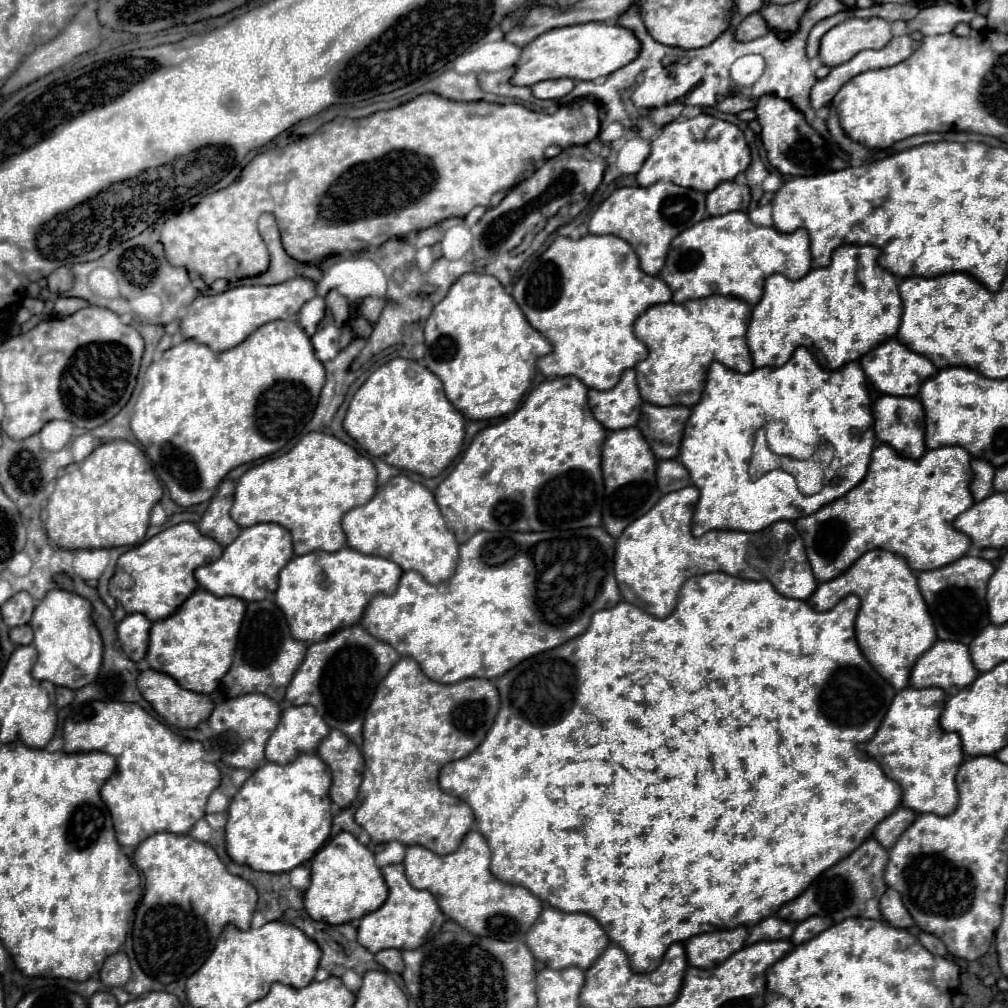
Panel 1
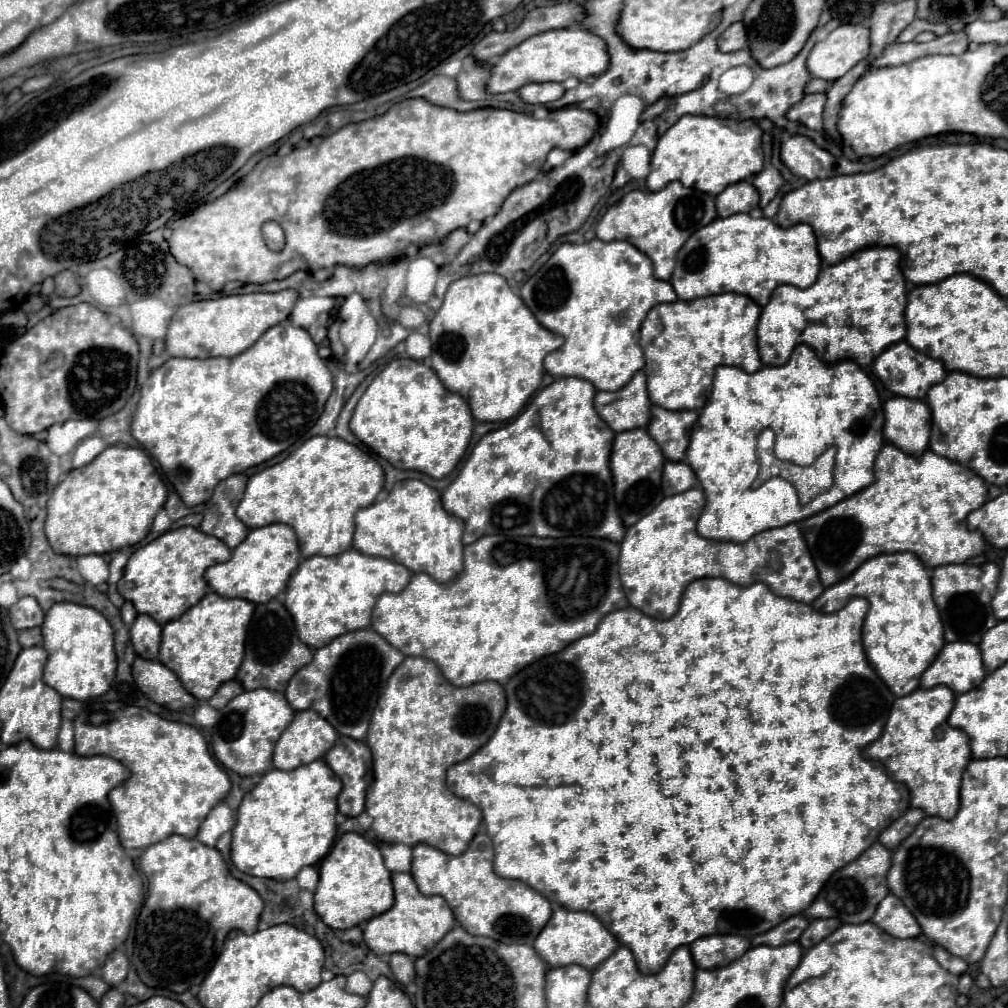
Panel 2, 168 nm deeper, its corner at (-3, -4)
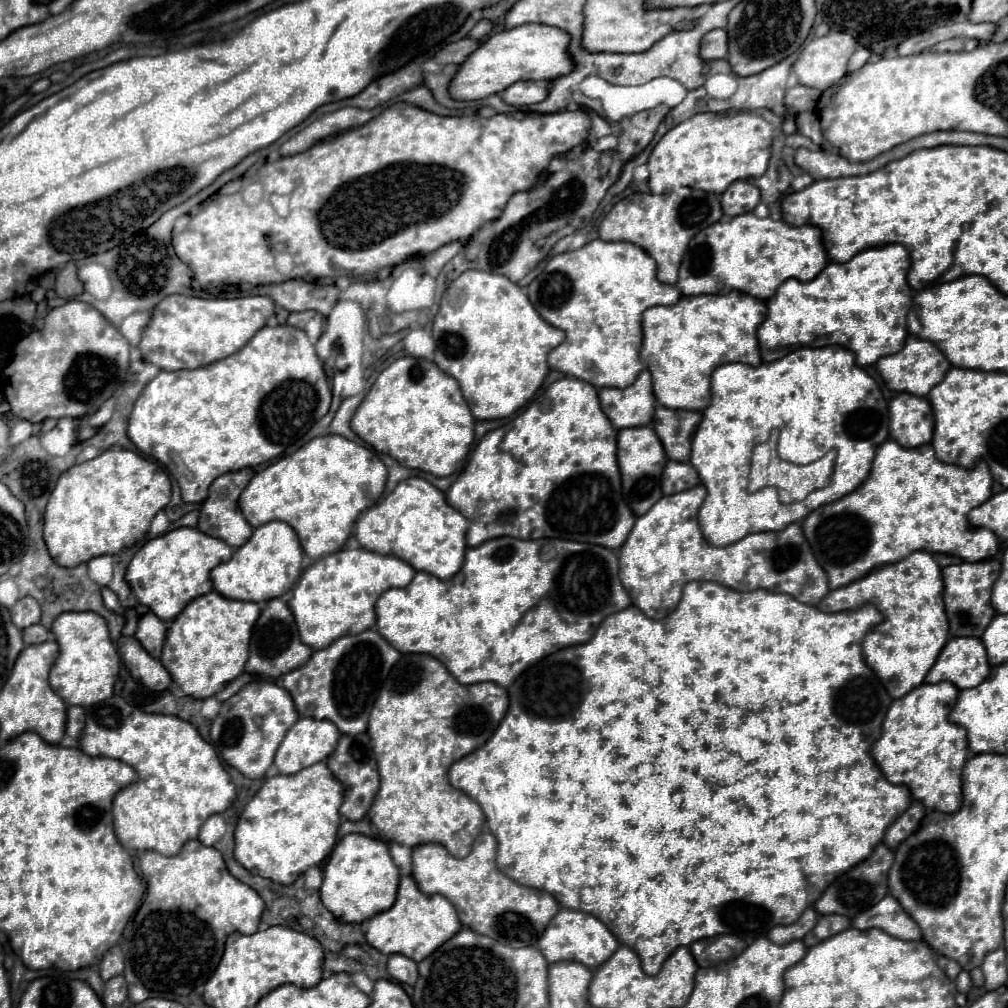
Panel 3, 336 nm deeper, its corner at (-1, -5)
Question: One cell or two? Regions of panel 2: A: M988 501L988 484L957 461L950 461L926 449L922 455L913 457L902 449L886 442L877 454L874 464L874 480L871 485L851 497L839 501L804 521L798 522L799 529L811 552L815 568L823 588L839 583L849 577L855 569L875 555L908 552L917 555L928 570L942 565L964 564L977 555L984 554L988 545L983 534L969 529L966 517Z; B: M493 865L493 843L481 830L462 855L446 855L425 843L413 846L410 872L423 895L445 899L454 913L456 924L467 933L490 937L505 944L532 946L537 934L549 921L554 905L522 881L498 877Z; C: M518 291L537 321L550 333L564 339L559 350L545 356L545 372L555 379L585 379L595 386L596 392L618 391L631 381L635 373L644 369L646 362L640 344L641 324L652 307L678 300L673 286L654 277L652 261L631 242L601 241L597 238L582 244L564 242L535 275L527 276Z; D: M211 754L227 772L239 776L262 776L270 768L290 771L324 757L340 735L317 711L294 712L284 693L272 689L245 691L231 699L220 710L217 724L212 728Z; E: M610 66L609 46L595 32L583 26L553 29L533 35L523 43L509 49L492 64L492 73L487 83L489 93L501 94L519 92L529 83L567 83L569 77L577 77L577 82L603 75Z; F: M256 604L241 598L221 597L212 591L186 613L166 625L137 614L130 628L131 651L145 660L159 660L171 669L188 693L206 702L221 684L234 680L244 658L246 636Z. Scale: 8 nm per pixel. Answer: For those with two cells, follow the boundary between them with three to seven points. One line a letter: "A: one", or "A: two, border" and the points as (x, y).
A: one
B: one
C: one
D: two, border (294, 712), (292, 719), (274, 744), (271, 758), (273, 766)
E: one
F: two, border (162, 626), (157, 653), (158, 659)

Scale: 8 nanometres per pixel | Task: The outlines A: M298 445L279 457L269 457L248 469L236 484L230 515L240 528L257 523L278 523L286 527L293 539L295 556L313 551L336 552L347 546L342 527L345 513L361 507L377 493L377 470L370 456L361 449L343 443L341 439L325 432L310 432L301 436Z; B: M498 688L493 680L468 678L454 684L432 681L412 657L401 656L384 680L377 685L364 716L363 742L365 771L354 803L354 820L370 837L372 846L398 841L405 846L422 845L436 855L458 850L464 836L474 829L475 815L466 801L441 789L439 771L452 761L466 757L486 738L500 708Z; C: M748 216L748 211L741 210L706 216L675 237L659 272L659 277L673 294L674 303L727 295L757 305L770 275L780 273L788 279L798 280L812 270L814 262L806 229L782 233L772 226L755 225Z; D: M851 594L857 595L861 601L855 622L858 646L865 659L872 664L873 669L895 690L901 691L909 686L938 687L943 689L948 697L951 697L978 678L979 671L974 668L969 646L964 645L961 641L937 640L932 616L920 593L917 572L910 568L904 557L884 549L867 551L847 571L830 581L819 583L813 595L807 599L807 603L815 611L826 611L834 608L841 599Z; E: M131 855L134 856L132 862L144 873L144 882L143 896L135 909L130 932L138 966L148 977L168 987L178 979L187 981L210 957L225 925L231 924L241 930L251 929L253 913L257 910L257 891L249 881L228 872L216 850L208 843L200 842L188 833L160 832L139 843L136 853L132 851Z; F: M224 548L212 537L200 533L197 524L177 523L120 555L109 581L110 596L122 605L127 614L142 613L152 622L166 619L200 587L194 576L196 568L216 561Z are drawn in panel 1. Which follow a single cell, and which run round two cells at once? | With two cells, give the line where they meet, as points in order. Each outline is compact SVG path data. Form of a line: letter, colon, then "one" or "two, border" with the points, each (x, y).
A: one
B: one
C: one
D: two, border (937, 640), (913, 664), (908, 679), (909, 685)
E: one
F: one

